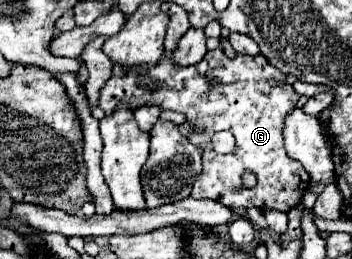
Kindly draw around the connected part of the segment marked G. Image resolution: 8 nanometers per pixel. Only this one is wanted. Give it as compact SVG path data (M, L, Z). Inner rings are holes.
M222 49L208 51L200 63L190 67L178 67L169 55L151 68L142 65L123 71L118 63L114 63L110 78L100 89L98 107L102 107L106 115L112 113L120 101L126 101L132 109L152 103L160 109L182 111L196 127L194 135L188 139L204 149L204 171L196 179L192 197L208 197L226 207L258 207L288 213L302 201L302 195L310 185L308 173L298 161L292 161L286 155L282 141L284 117L294 109L300 95L290 85L270 85L270 79L280 81L284 75L274 65L268 65L262 55L238 55L236 59L228 59ZM224 129L234 133L236 147L228 155L218 155L210 147L208 137ZM244 171L252 171L258 179L252 189L242 185Z

